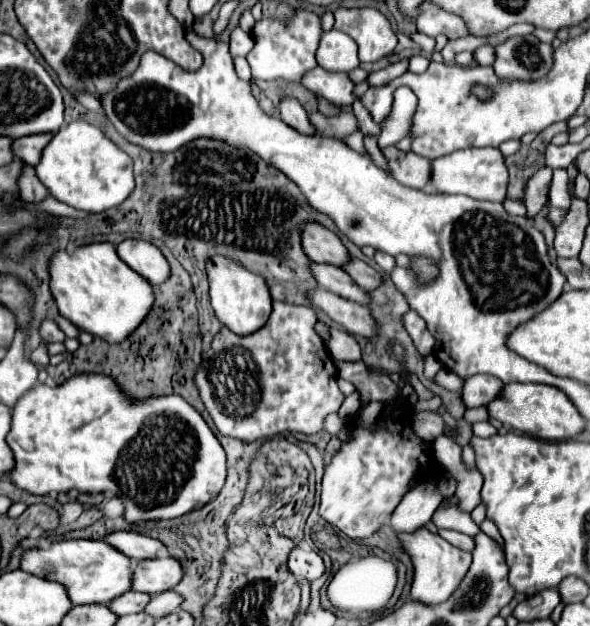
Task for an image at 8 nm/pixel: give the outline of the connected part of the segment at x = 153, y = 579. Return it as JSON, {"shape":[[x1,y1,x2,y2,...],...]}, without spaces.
{"shape":[[172,556,144,560,136,564,132,590,146,594,160,594,172,590,182,580,182,564]]}

